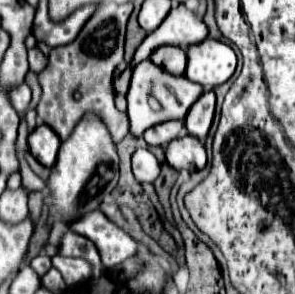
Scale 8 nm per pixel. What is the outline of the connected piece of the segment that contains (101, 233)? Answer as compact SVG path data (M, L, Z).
M99 209L89 213L89 217L81 217L81 221L73 221L70 227L71 231L95 243L101 255L101 263L107 267L121 265L137 251L137 241L121 227L111 223Z

